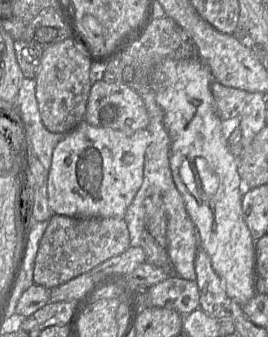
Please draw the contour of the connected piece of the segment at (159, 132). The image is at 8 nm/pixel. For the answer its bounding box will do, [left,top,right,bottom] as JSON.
[123,90,201,282]

